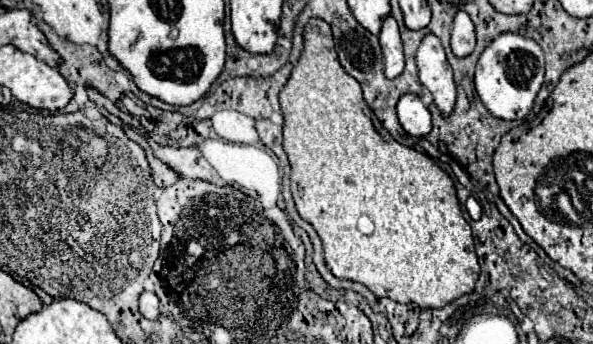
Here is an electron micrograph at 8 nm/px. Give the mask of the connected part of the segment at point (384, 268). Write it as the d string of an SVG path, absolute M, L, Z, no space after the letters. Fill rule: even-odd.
M320 18L308 22L304 52L280 92L280 106L284 114L284 150L292 166L292 196L298 214L308 220L322 238L324 260L336 278L360 282L378 298L388 296L400 304L416 304L422 310L442 308L474 290L480 264L452 178L430 156L398 144L374 118L358 80L346 74L338 62L328 22ZM364 214L374 222L374 234L370 236L358 230L358 218Z

